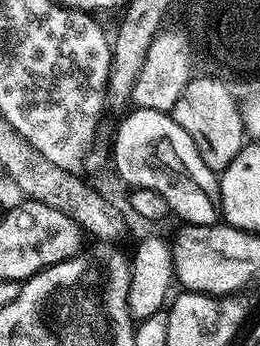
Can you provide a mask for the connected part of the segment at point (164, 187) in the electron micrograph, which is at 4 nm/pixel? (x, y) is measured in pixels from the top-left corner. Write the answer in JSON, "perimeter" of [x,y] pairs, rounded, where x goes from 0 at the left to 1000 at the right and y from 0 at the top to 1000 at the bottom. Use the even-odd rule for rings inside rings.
{"perimeter":[[[519,309],[450,350],[431,402],[438,486],[504,546],[550,543],[623,561],[654,610],[715,647],[800,653],[842,645],[854,535],[842,512],[769,457],[754,410],[723,399],[654,324]]]}

